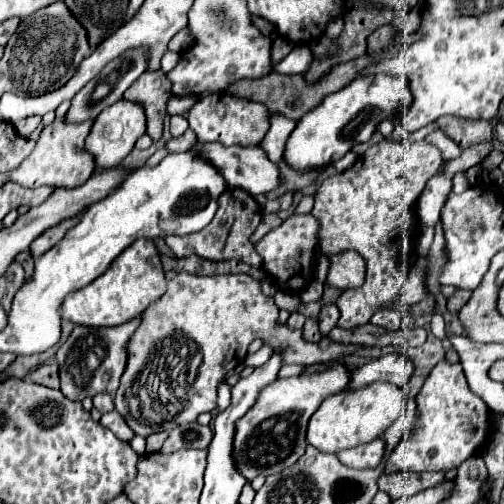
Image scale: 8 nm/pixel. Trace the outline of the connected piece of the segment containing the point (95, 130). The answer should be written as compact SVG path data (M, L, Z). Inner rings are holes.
M118 100L116 104L108 106L96 120L94 126L86 138L86 150L94 156L96 166L112 168L118 166L134 148L136 140L146 132L146 114L142 104Z

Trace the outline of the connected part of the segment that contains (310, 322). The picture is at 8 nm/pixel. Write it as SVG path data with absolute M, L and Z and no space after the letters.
M308 318L304 328L304 340L310 340L310 342L320 342L322 340L322 334L320 334L320 328L318 328L318 322L314 318Z

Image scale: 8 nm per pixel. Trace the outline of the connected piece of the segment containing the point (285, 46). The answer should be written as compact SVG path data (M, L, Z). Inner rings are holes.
M276 38L274 44L272 44L272 60L274 60L274 64L280 62L288 52L290 52L290 42L282 40L282 38Z

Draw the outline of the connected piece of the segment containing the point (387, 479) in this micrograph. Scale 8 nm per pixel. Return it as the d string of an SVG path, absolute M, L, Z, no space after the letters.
M410 470L406 472L394 472L394 474L382 474L378 478L378 488L388 492L392 500L408 498L418 494L420 490L426 490L434 484L438 484L444 478L442 472L422 472L414 474Z

